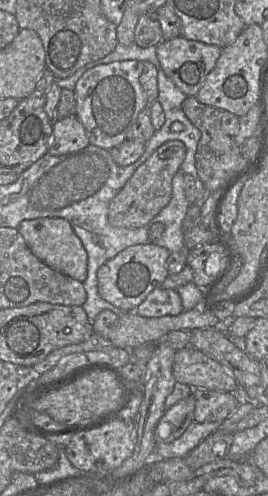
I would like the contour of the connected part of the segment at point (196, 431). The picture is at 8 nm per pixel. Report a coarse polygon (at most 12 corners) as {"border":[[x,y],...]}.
{"border":[[193,421],[170,443],[155,445],[153,462],[184,458],[221,422]]}

